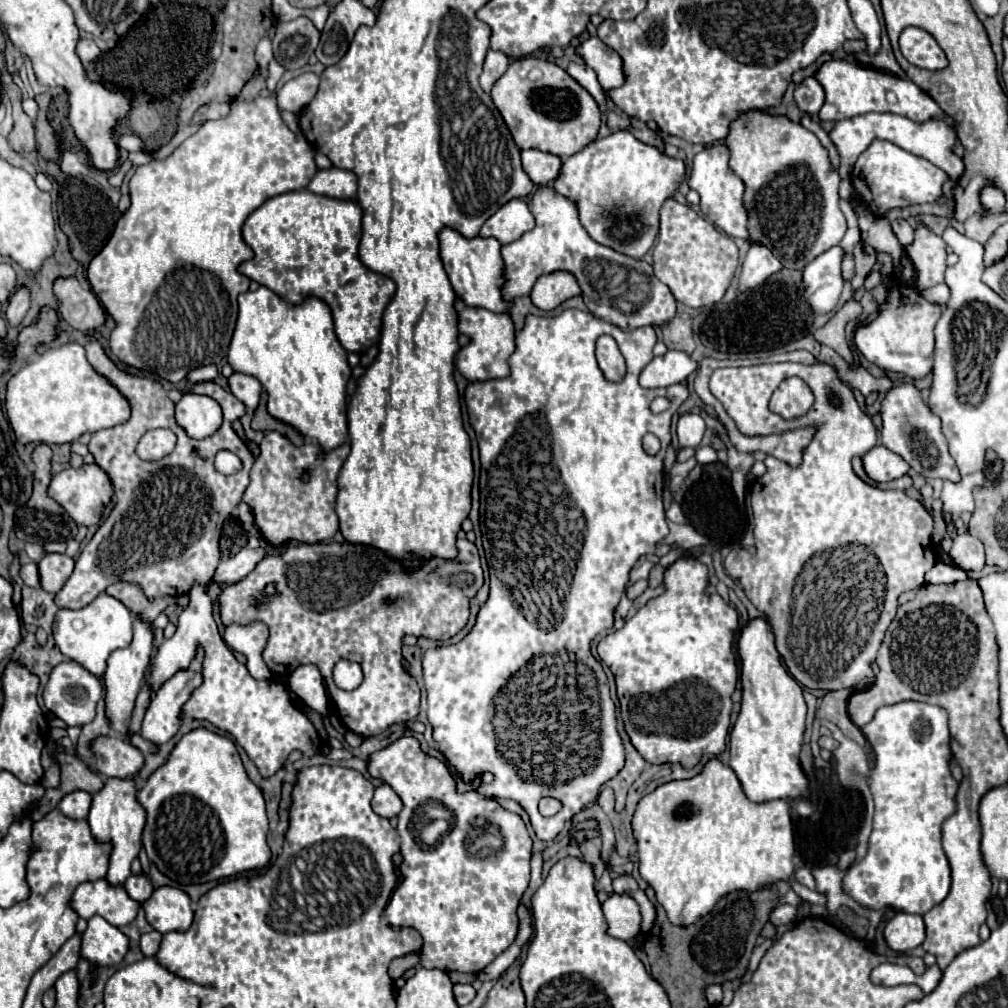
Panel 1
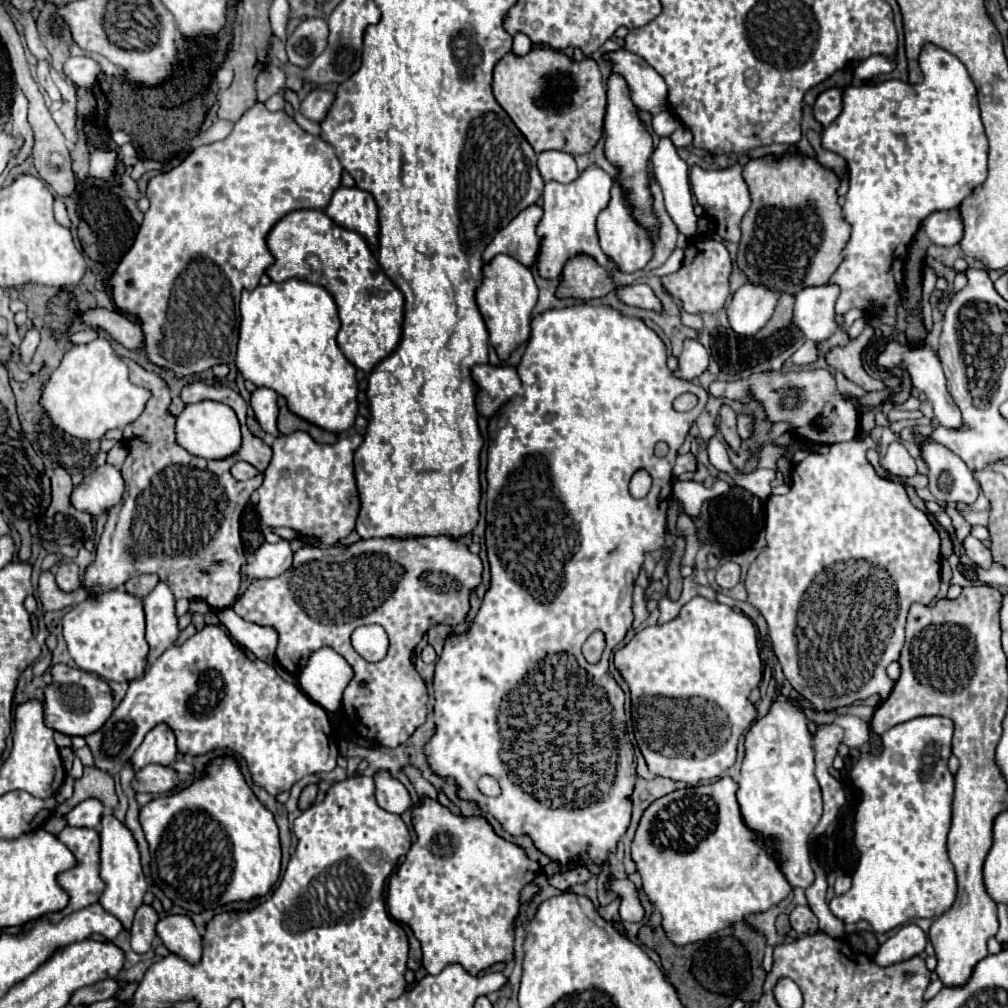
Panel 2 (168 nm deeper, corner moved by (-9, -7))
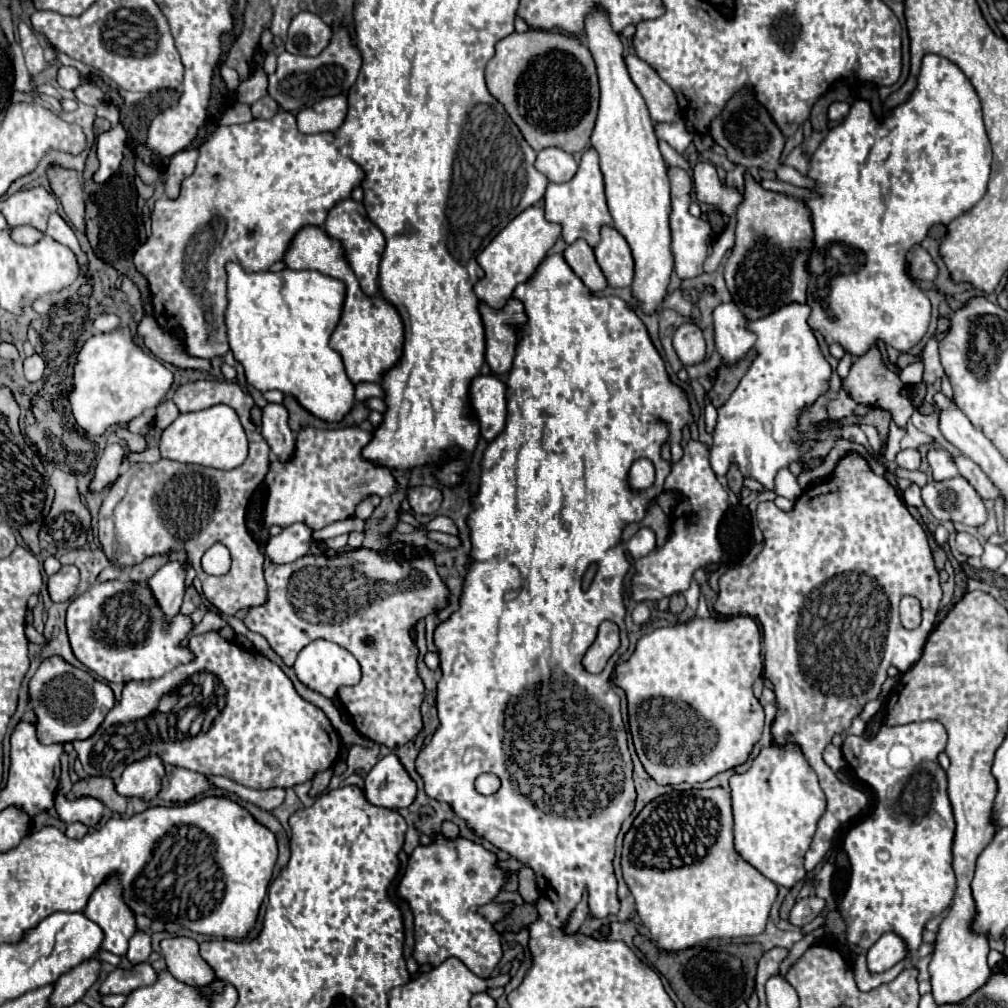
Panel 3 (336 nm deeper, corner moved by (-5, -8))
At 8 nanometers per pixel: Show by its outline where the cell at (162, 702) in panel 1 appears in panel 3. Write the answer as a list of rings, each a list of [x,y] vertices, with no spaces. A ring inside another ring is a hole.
[[[147,755],[125,767],[121,779],[117,781],[117,793],[125,797],[153,799],[161,787],[165,775],[165,765],[157,755]]]

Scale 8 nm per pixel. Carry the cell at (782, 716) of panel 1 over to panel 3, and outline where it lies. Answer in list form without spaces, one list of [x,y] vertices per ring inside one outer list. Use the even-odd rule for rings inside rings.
[[[795,743],[763,747],[749,771],[733,775],[731,781],[735,849],[775,885],[791,889],[805,877],[803,857],[811,845],[817,821],[825,813],[825,795],[815,771]]]

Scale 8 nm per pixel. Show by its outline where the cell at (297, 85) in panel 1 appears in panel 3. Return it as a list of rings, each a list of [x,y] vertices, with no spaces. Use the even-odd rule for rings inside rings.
[[[335,95],[317,101],[315,105],[297,113],[297,127],[301,133],[325,133],[341,127],[347,111],[347,97]]]

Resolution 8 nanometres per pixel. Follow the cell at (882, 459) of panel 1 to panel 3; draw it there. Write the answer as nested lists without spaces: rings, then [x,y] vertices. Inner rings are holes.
[[[905,449],[905,451],[899,451],[897,457],[895,457],[895,463],[903,469],[919,469],[919,463],[921,463],[921,457],[917,453],[917,449]]]

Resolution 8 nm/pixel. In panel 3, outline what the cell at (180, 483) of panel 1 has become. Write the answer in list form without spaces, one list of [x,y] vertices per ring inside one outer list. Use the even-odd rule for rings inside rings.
[[[195,381],[177,387],[175,405],[181,413],[199,411],[215,403],[225,403],[237,411],[243,429],[249,439],[249,457],[241,467],[231,471],[219,471],[209,467],[183,467],[183,463],[161,459],[157,463],[139,463],[131,467],[129,481],[123,499],[113,509],[113,547],[115,553],[109,559],[115,567],[133,567],[147,557],[183,551],[187,555],[185,565],[197,571],[197,579],[203,585],[205,599],[223,615],[235,615],[241,607],[265,603],[265,579],[263,563],[265,555],[245,527],[245,509],[251,493],[261,485],[269,467],[269,445],[255,431],[249,421],[253,399],[237,383],[231,381]],[[223,543],[231,551],[231,571],[221,577],[205,575],[199,567],[201,555],[213,545]]]

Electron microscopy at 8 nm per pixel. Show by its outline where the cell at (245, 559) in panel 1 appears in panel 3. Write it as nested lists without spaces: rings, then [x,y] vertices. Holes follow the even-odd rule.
[[[303,523],[285,527],[277,537],[271,537],[265,547],[265,555],[271,563],[283,565],[303,557],[311,545],[311,529]]]

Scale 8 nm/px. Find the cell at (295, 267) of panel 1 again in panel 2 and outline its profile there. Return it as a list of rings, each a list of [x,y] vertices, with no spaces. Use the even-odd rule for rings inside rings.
[[[295,210],[279,220],[273,230],[269,232],[267,246],[275,256],[275,264],[267,270],[273,282],[285,282],[289,278],[303,278],[313,284],[325,286],[339,308],[341,330],[337,334],[337,344],[345,358],[359,370],[371,372],[381,360],[385,360],[401,340],[401,326],[403,326],[403,294],[389,282],[385,272],[381,270],[377,258],[371,254],[365,238],[353,230],[337,226],[331,218],[325,216],[321,210]]]

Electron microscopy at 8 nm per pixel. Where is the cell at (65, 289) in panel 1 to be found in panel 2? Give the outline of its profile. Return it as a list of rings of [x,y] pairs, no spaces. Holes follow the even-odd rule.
[[[95,308],[85,314],[85,322],[93,328],[109,332],[113,340],[121,342],[129,350],[143,350],[145,348],[145,334],[141,330],[141,324],[131,322],[121,312],[109,312],[103,308]]]

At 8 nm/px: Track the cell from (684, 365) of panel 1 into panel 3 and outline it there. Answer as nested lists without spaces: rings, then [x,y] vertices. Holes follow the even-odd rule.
[[[683,323],[673,335],[673,347],[683,365],[697,365],[705,359],[703,333],[695,323]]]

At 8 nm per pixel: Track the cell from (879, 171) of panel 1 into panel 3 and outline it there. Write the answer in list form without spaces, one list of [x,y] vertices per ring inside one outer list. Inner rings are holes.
[[[933,53],[925,55],[923,63],[921,63],[921,73],[919,73],[915,91],[911,93],[911,97],[905,103],[893,107],[883,119],[881,117],[859,119],[859,99],[853,101],[847,117],[837,127],[829,129],[829,133],[825,135],[825,139],[821,141],[817,151],[813,153],[811,171],[807,173],[809,177],[813,177],[817,181],[815,191],[821,193],[819,199],[805,199],[807,207],[813,211],[813,229],[815,229],[815,251],[809,259],[809,273],[811,273],[809,295],[807,295],[807,305],[811,307],[809,325],[815,331],[821,331],[829,345],[833,341],[837,341],[851,355],[863,355],[873,343],[877,343],[877,339],[881,339],[887,345],[893,345],[901,353],[905,353],[913,345],[917,345],[927,331],[929,319],[931,319],[931,303],[929,303],[927,295],[915,285],[915,281],[907,275],[905,255],[913,245],[917,245],[925,239],[929,227],[933,227],[937,223],[943,223],[943,225],[951,223],[957,215],[969,211],[985,195],[987,181],[989,181],[989,169],[991,169],[991,145],[989,145],[989,139],[987,139],[987,133],[983,127],[979,97],[977,97],[973,85],[969,83],[969,79],[963,75],[963,71],[955,63],[951,63],[949,59],[945,59],[941,55],[933,55]]]

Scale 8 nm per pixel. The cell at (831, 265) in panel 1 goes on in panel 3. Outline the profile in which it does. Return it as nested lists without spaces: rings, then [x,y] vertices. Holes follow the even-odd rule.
[[[789,303],[749,323],[749,329],[757,333],[757,359],[753,359],[729,401],[719,409],[711,449],[711,467],[717,475],[725,475],[729,463],[735,461],[745,477],[753,477],[765,489],[773,489],[775,473],[809,449],[809,441],[797,447],[801,435],[795,431],[795,419],[805,405],[827,391],[831,375],[831,367],[807,323],[809,315],[811,307],[807,303]]]

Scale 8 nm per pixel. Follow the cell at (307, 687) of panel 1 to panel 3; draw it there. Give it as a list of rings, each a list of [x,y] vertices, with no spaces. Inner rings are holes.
[[[315,639],[311,641],[307,647],[301,649],[295,665],[295,675],[297,679],[309,687],[311,691],[327,697],[327,699],[335,699],[337,697],[337,691],[345,685],[357,685],[359,679],[361,679],[361,667],[357,663],[357,659],[345,651],[343,647],[339,647],[337,643],[331,643],[331,641],[325,641],[325,639]]]

